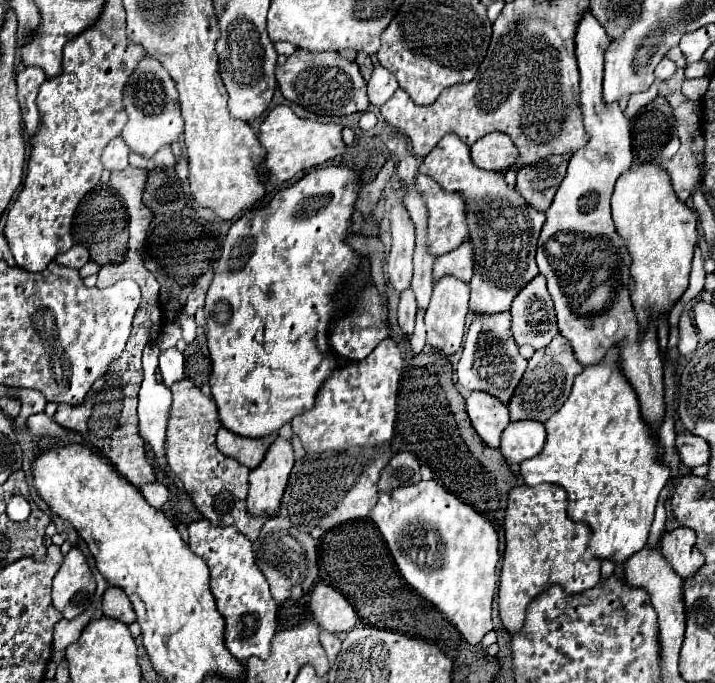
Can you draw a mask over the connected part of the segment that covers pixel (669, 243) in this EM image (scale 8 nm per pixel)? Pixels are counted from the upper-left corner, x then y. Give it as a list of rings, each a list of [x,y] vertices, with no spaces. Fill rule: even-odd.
[[[658,163],[632,165],[632,169],[618,177],[612,195],[612,217],[618,235],[622,235],[626,241],[634,261],[630,269],[634,291],[630,297],[640,319],[640,329],[644,329],[648,315],[656,319],[658,313],[670,311],[676,299],[688,287],[694,245],[698,241],[698,219],[696,213],[678,199],[670,181],[670,173],[666,173],[666,169],[662,169]]]

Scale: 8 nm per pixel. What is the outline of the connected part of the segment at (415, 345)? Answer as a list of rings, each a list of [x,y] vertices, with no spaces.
[[[418,311],[416,315],[416,327],[414,327],[414,333],[410,337],[410,347],[412,347],[412,353],[420,353],[422,347],[426,343],[426,329],[424,329],[424,311]]]

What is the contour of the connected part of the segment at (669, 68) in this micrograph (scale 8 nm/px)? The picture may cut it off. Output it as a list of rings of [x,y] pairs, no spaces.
[[[662,59],[656,67],[656,77],[662,79],[662,81],[668,81],[676,71],[676,65],[670,61],[670,59]]]

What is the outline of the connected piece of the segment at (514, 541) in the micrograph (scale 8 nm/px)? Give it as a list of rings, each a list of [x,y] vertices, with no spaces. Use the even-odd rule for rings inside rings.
[[[518,485],[508,493],[508,511],[504,517],[506,551],[500,571],[498,609],[504,627],[514,633],[522,627],[524,611],[534,595],[558,583],[566,593],[576,595],[592,589],[600,579],[600,561],[586,557],[592,539],[590,525],[574,523],[566,513],[566,491],[558,485]]]

